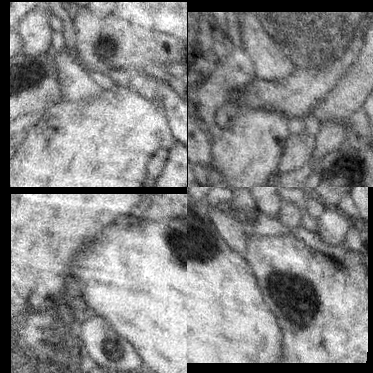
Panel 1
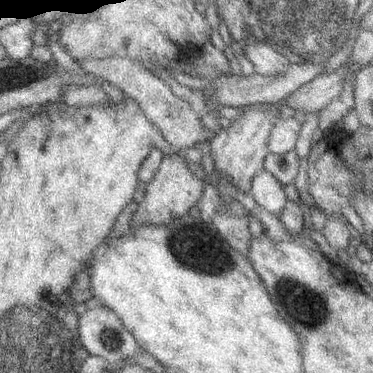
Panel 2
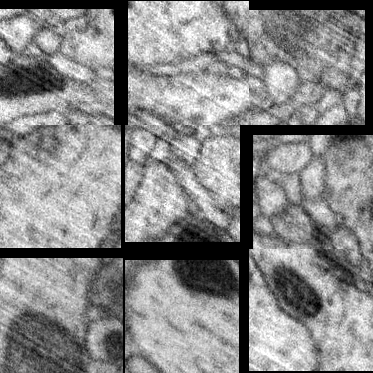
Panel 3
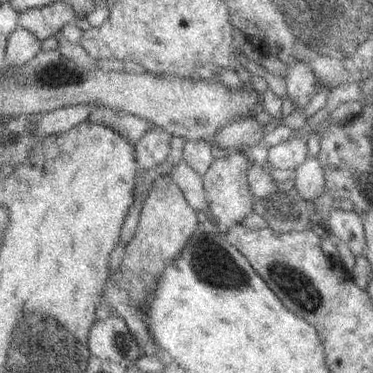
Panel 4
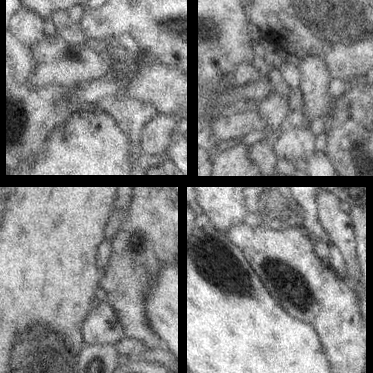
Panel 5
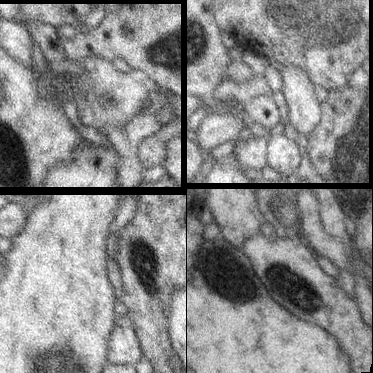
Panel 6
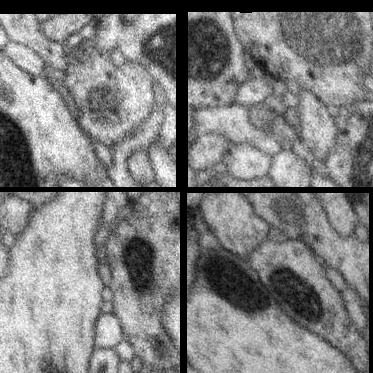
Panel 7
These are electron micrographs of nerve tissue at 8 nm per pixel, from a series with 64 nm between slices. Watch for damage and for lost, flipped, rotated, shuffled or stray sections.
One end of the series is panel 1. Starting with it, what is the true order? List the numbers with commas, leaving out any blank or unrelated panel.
1, 2, 3, 4, 5, 6, 7

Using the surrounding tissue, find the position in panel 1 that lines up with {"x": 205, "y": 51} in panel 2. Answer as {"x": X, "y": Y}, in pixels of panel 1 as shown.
{"x": 208, "y": 57}

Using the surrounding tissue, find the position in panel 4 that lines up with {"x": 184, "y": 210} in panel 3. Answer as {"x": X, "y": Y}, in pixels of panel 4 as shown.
{"x": 190, "y": 222}

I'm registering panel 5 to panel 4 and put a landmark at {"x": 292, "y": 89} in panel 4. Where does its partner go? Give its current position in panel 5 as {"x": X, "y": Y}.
{"x": 300, "y": 76}

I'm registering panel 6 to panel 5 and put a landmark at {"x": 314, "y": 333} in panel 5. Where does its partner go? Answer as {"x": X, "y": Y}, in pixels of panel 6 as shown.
{"x": 322, "y": 337}

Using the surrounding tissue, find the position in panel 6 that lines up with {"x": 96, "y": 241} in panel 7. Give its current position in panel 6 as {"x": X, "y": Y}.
{"x": 103, "y": 245}

